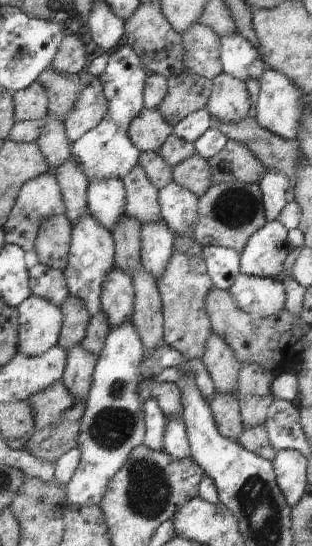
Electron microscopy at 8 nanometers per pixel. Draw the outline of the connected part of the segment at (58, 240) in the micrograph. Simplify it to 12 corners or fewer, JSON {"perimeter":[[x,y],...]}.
{"perimeter":[[44,219],[34,245],[39,261],[66,271],[72,223]]}

